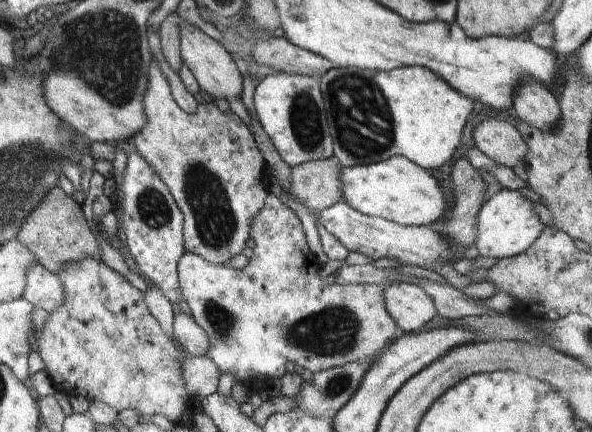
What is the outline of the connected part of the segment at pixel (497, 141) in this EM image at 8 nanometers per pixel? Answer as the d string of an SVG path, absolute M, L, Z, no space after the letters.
M489 117L488 120L482 121L473 130L474 147L478 148L483 154L498 164L502 164L508 168L520 166L522 158L526 156L526 144L520 138L520 134L515 130L512 124L504 122L504 120L496 120Z

